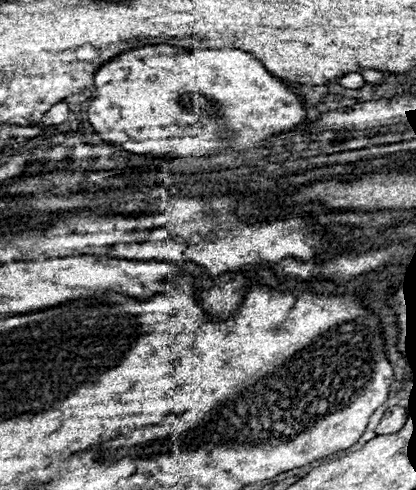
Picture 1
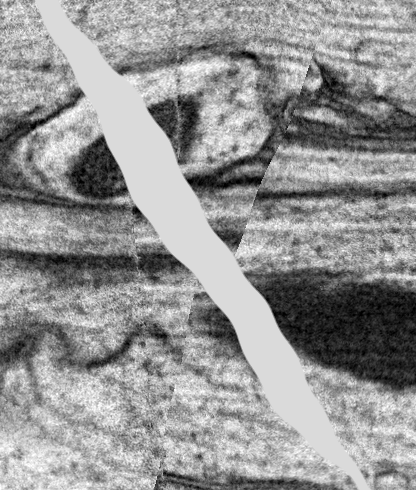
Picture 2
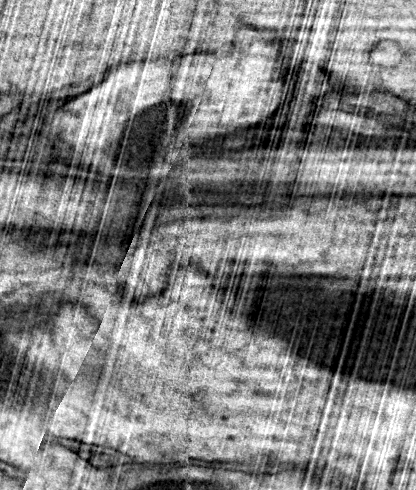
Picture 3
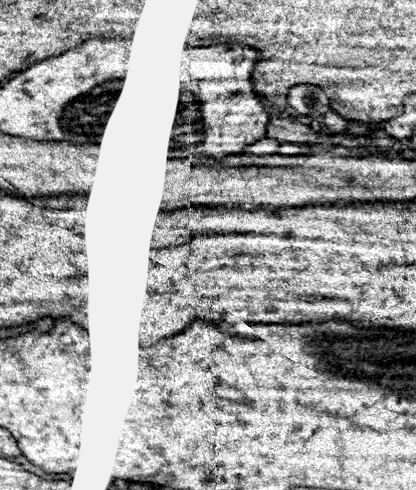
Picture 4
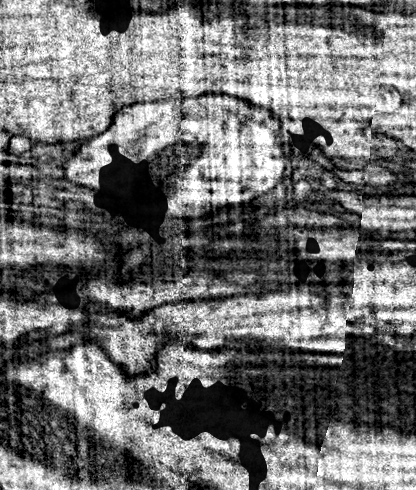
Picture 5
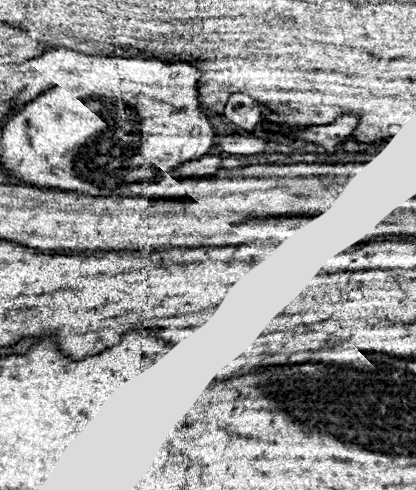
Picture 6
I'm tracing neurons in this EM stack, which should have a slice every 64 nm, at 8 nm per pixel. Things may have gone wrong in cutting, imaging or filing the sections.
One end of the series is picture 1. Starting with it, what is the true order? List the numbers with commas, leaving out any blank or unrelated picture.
1, 5, 3, 2, 6, 4

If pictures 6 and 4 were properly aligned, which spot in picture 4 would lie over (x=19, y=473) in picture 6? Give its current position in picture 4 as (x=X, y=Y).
(x=59, y=450)

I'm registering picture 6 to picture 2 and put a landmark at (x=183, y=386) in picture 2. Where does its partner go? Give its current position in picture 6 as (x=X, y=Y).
(x=204, y=446)

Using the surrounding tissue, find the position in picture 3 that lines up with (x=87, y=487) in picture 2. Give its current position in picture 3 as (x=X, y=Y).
(x=127, y=427)

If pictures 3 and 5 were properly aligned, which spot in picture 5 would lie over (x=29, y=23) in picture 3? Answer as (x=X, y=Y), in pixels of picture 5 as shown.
(x=39, y=67)

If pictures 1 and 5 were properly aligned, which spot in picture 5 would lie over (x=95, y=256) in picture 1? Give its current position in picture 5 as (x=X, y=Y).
(x=254, y=296)

